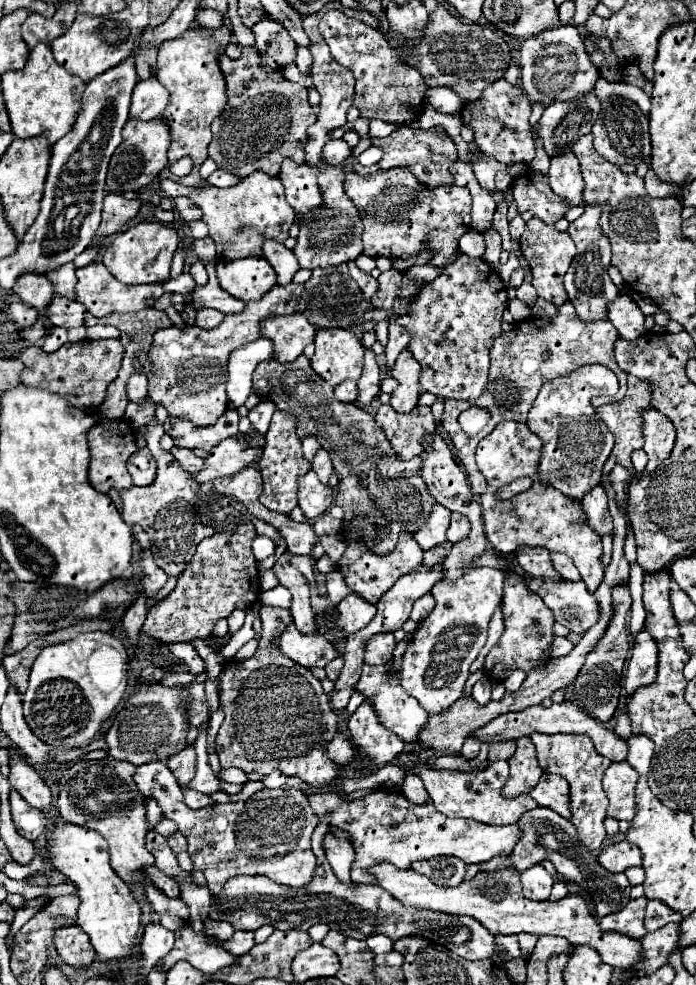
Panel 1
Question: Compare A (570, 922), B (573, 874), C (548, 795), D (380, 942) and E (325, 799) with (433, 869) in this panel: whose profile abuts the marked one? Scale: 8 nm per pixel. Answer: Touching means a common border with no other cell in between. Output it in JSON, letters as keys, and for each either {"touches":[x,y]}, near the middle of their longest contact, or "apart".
{"A":{"touches":[432,880]},"B":"apart","C":"apart","D":"apart","E":{"touches":[440,855]}}

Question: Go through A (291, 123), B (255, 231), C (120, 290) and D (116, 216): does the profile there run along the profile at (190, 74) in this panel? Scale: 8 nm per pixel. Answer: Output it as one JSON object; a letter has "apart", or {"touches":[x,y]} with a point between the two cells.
{"A":{"touches":[225,105]},"B":{"touches":[181,183]},"C":"apart","D":"apart"}

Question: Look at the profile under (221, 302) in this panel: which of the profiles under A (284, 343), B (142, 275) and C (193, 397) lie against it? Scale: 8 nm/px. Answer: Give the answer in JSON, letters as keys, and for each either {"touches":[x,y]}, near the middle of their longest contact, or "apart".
{"A":"apart","B":"apart","C":{"touches":[236,312]}}

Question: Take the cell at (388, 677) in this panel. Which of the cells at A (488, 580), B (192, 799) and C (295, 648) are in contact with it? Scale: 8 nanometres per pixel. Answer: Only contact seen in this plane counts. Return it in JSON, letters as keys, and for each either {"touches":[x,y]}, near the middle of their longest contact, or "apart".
{"A":{"touches":[411,695]},"B":"apart","C":"apart"}

